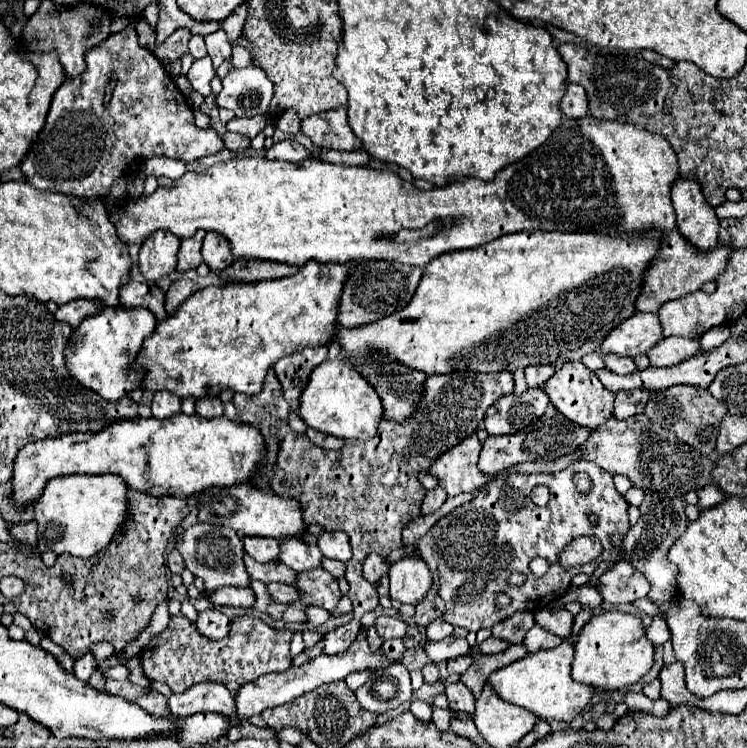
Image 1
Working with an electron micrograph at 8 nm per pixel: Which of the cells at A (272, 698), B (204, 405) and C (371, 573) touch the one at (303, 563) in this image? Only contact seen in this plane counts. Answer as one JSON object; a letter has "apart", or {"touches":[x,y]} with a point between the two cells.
{"A":"apart","B":"apart","C":"apart"}

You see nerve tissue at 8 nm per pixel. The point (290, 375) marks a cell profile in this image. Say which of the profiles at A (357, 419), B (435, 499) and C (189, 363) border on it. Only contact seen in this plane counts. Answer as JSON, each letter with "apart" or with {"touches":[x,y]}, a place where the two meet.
{"A":{"touches":[308,382]},"B":"apart","C":{"touches":[296,351]}}

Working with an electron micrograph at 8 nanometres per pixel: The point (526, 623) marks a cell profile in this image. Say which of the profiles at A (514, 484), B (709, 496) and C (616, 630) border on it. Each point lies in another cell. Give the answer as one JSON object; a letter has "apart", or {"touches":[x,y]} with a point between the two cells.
{"A":{"touches":[510,616]},"B":"apart","C":"apart"}

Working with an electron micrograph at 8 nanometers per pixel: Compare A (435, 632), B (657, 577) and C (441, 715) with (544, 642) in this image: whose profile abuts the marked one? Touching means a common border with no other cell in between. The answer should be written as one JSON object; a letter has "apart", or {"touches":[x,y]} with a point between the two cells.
{"A":"apart","B":"apart","C":"apart"}

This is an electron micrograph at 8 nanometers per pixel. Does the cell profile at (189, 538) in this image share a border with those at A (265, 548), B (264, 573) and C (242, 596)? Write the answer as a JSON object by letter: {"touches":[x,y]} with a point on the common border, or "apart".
{"A":{"touches":[243,546]},"B":{"touches":[245,568]},"C":{"touches":[228,585]}}

